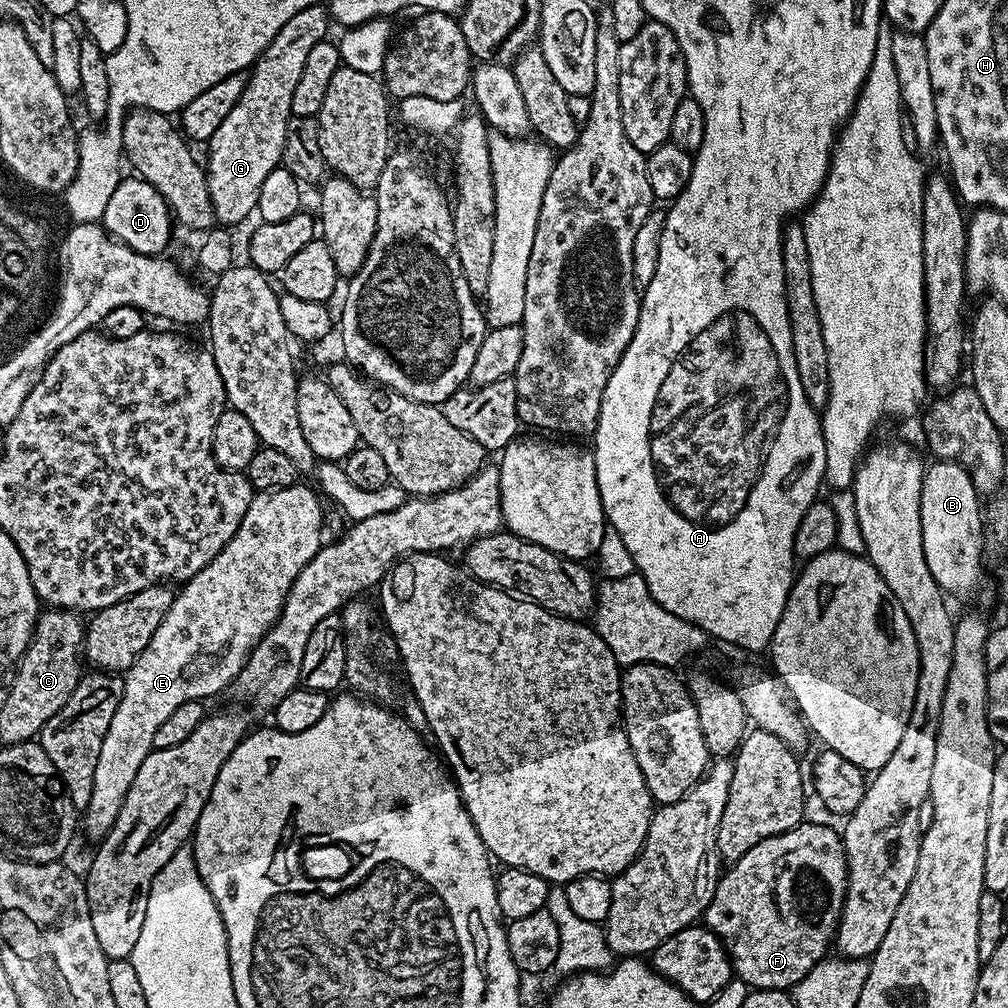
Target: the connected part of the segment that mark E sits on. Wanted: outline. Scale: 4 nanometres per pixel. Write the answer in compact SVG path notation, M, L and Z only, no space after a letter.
M298 482L289 488L275 488L272 492L256 492L246 510L246 514L242 518L242 522L238 526L238 530L234 534L234 538L230 538L230 542L226 542L226 546L222 551L202 570L198 570L198 574L194 574L194 578L186 581L181 587L184 588L181 592L177 591L173 595L170 610L166 610L162 622L158 622L158 630L154 630L154 638L150 638L146 650L142 650L142 654L128 667L124 676L122 702L118 702L118 710L114 710L114 718L110 718L110 730L106 730L106 738L102 741L102 750L98 754L98 767L94 770L94 794L90 794L90 806L82 809L82 832L85 832L93 842L103 840L104 835L114 826L114 822L118 818L118 810L122 810L122 802L126 802L130 782L134 782L134 774L138 774L138 766L142 766L142 762L146 762L146 758L152 752L154 734L158 731L158 726L162 726L162 722L166 722L166 718L170 718L170 714L174 714L174 710L178 710L178 706L182 706L187 700L207 701L208 696L218 695L227 684L229 687L235 681L236 675L244 669L244 664L248 661L248 655L251 654L257 642L272 629L272 623L280 617L286 598L290 594L290 586L294 586L294 580L298 578L298 574L310 562L310 558L314 558L317 550L322 547L320 523L323 522L324 516L320 513L321 497L315 491L313 492L304 485L304 482Z

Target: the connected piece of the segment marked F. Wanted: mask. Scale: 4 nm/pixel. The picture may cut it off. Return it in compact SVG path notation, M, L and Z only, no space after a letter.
M801 822L797 828L766 838L758 846L750 846L742 858L731 861L716 881L716 889L704 911L703 927L723 942L732 959L735 979L747 984L749 989L792 990L833 947L848 893L848 859L837 829L835 832L828 824L808 823Z

